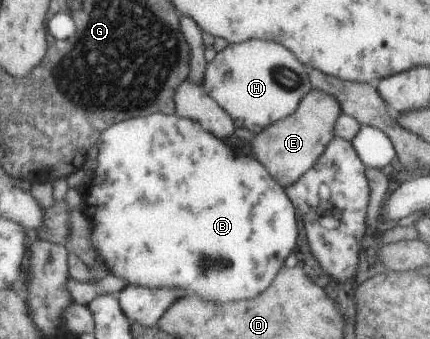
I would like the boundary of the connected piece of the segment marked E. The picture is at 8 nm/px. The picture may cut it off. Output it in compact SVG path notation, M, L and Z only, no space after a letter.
M314 87L309 89L301 97L298 107L291 116L271 124L260 131L252 141L252 151L255 158L263 163L271 175L286 188L297 181L317 161L317 158L329 147L329 143L334 139L333 125L337 116L341 114L339 104L325 91L317 91Z

